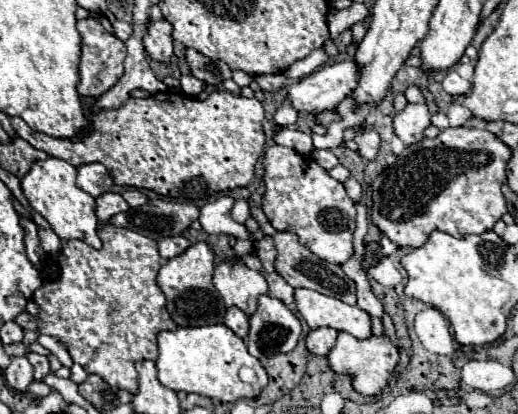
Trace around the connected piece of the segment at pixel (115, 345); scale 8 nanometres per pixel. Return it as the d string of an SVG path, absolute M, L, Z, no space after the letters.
M106 224L98 232L98 236L102 238L104 244L102 250L94 250L92 246L80 240L70 240L64 244L62 252L58 254L60 276L38 288L32 298L40 306L38 332L60 338L66 344L72 360L80 364L88 374L98 374L110 386L136 394L138 374L134 370L134 362L156 360L158 358L156 334L162 330L176 328L174 320L166 312L166 298L156 284L160 262L164 260L158 254L156 240L146 238L134 230Z

